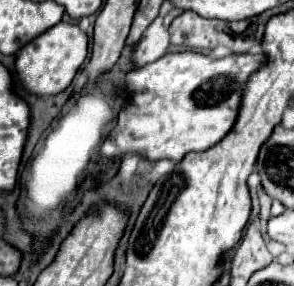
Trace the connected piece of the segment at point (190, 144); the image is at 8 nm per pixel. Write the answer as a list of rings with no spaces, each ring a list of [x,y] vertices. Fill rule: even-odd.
[[[188,50],[188,52],[166,54],[152,64],[134,68],[132,72],[126,74],[128,102],[120,108],[114,128],[100,147],[100,155],[114,158],[132,152],[144,156],[150,162],[162,158],[180,162],[188,152],[208,150],[230,132],[238,114],[244,84],[248,76],[264,64],[264,60],[266,58],[262,54],[236,54],[236,56],[230,54],[222,60],[212,60],[206,54]]]

